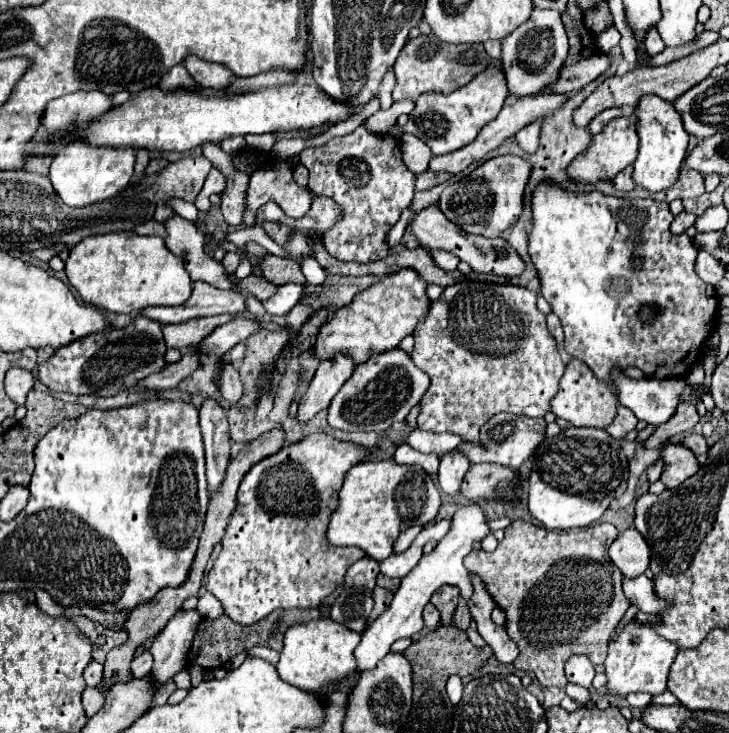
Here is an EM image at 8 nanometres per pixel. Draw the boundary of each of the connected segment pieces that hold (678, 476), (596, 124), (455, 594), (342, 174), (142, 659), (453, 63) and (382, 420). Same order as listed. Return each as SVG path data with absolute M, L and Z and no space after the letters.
M666 444L662 450L662 458L664 458L664 472L660 480L666 484L666 488L680 486L684 480L692 478L700 470L694 452L682 444L680 446Z
M612 108L612 110L606 110L606 112L600 112L590 124L588 124L588 128L590 128L590 132L592 134L598 134L610 120L614 120L614 118L618 118L618 116L622 116L622 114L626 114L626 110L622 110L622 108Z
M444 584L440 586L434 596L432 596L432 604L440 610L440 616L442 616L442 628L452 628L450 626L450 618L456 610L456 604L458 604L458 598L460 598L460 590L456 586L450 586L450 584Z
M358 126L352 134L332 138L318 148L300 152L300 164L310 170L308 190L314 196L334 198L342 208L340 220L324 232L324 248L344 262L374 262L388 256L388 232L414 196L416 176L406 168L400 142L390 134L370 134Z
M142 652L140 656L136 656L132 660L132 674L134 674L134 678L148 676L150 668L152 668L152 656L148 652Z
M434 34L430 36L418 36L414 40L408 40L408 44L402 48L396 64L396 88L392 92L394 100L416 100L422 92L438 92L438 94L450 94L464 84L468 84L476 74L480 74L490 64L490 56L484 56L482 44L444 44L442 40L436 40Z
M400 348L394 352L384 352L366 360L354 368L350 380L334 396L328 406L328 424L344 432L382 432L388 430L394 422L406 420L408 412L420 402L428 388L430 380L426 372L418 372L410 356Z

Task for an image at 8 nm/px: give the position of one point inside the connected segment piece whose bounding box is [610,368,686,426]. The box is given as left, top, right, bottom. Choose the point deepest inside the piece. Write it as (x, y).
(652, 400)

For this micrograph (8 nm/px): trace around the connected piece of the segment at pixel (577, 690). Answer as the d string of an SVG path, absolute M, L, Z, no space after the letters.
M568 684L568 686L566 686L566 694L568 694L572 700L582 702L582 704L586 704L586 702L590 700L590 692L588 692L586 688L578 686L578 684Z

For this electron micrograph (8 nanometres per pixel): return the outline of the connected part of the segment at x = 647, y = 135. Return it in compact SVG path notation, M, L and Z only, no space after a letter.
M646 96L640 100L636 112L638 116L638 136L640 136L640 154L634 162L634 184L648 192L662 192L676 184L680 176L680 166L688 148L688 134L682 128L680 114L674 106L658 96Z

